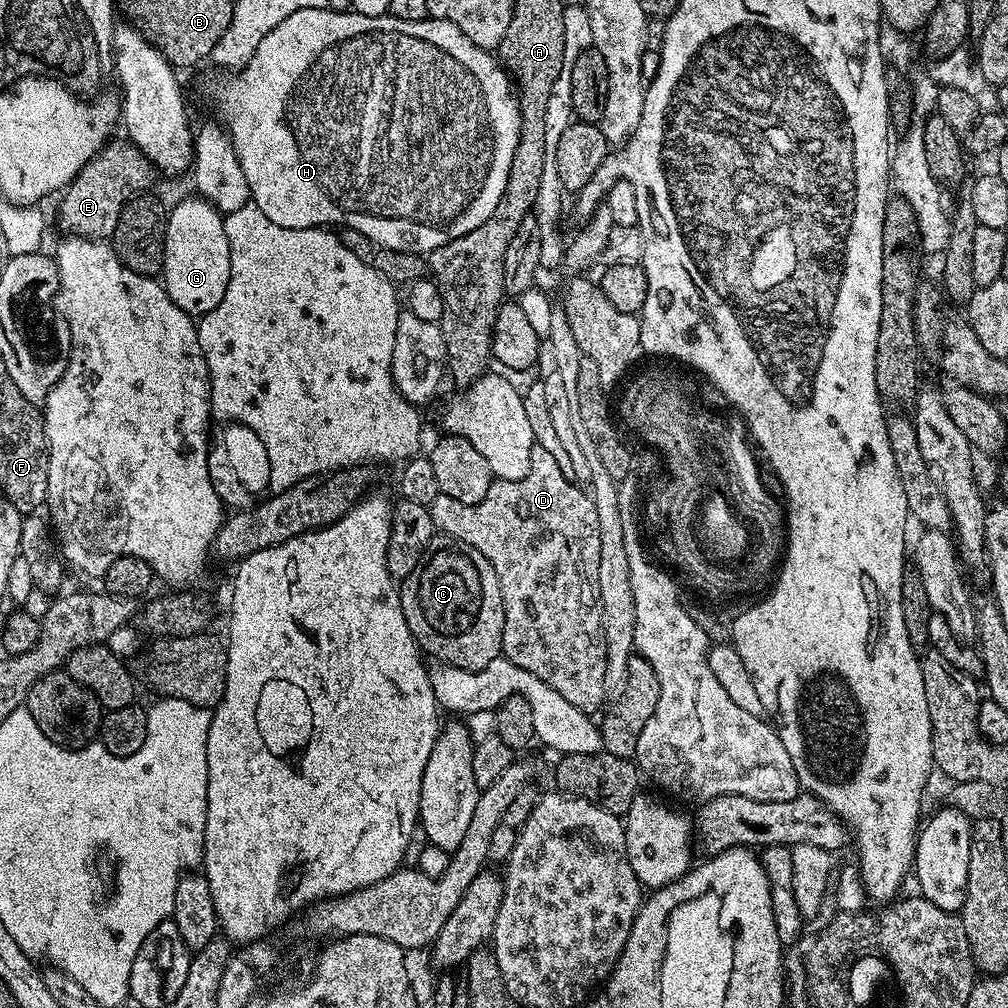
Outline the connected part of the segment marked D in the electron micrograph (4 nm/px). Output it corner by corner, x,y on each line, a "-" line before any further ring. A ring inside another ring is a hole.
533,443
532,453
530,454
530,470
526,474
526,478
521,480
493,479
486,498
482,498
482,502
477,504
454,502
454,498
450,498
440,492
434,498
434,502
430,502
426,507
432,519
432,527
437,533
445,532
448,538
453,541
474,546
486,557
490,562
490,566
494,566
494,574
498,574
498,582
502,590
502,606
504,607
504,625
502,626
503,659
514,662
514,666
522,666
522,670
530,670
530,674
542,678
542,682
546,682
550,686
554,686
554,690
558,690
558,694
562,694
562,698
566,698
566,702
574,702
574,706
578,706
582,711
592,714
595,713
595,708
600,703
605,703
606,700
604,695
606,642
604,641
604,629
600,626
600,605
598,603
600,595
598,590
598,514
591,495
585,489
583,492
579,487
583,488
579,483
570,479
569,473
563,467
560,467
553,454
544,450
542,446

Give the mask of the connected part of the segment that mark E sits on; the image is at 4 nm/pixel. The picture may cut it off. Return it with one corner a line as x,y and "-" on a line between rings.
109,139
101,148
100,153
90,162
86,162
86,166
82,166
80,173
73,178
67,188
63,189
62,195
59,197
59,199
61,198
60,224
65,228
68,236
81,236
83,240
107,241
118,226
118,218
124,209
125,199
131,197
134,190
143,189
140,187
143,186
144,180
157,179
156,169
148,161
146,154
142,154
142,150
138,150
127,139
116,139

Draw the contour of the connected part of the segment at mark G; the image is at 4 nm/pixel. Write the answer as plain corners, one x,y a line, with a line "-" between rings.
194,198
170,208
164,235
162,283
174,306
193,318
205,316
210,310
214,310
214,306
218,306
218,302
222,302
222,297
226,295
226,286
230,286
230,242
226,238
224,216
210,201

